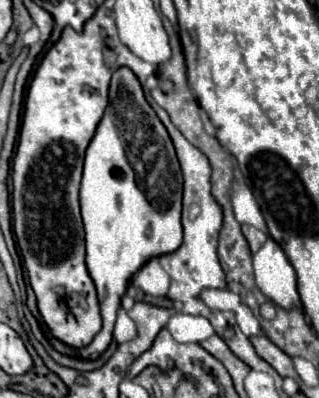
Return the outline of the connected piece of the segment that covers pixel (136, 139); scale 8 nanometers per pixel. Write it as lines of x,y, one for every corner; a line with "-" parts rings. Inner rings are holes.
121,67
112,75
109,97
109,106
105,108
105,114
87,146
81,180
87,268
97,286
103,328
85,350
75,350
75,356
99,356
99,352
109,346
115,316
131,276
149,258
175,252
183,240
183,178
165,126
145,100
137,76
128,67
-
124,88
131,96
115,100
-
141,126
145,126
145,130
141,130

